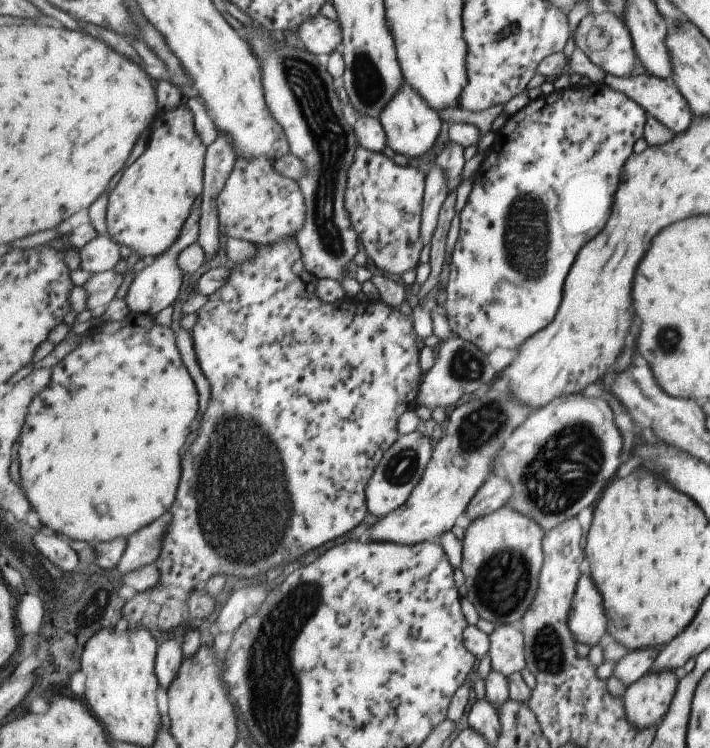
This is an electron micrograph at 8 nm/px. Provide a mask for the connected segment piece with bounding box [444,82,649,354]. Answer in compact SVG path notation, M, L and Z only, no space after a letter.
M590 82L585 87L569 86L568 88L555 90L549 95L541 95L525 105L520 111L510 115L505 126L494 133L495 142L491 146L486 158L482 162L481 168L473 175L473 190L468 196L463 209L462 221L460 222L459 240L452 252L450 262L448 285L446 286L447 300L446 309L450 330L462 339L474 342L487 354L491 354L497 348L515 348L521 346L525 340L529 340L533 334L543 330L553 322L557 316L557 310L563 300L563 288L567 274L571 266L575 264L575 258L579 250L595 238L607 224L615 200L615 192L621 184L621 174L623 174L625 163L635 152L636 142L644 137L644 130L649 114L629 95L621 91L613 90L605 82Z

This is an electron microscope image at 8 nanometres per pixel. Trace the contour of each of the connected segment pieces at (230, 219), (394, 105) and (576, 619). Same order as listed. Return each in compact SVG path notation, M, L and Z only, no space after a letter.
M239 157L235 166L218 196L218 215L220 230L227 237L241 238L257 245L275 245L286 239L295 239L304 228L308 208L306 198L297 180L279 174L273 166L271 157Z
M407 81L394 94L392 101L385 107L379 120L385 129L389 146L395 153L400 153L408 157L417 158L429 152L435 146L435 140L443 128L443 121L439 114L427 104L421 94L413 88Z
M590 570L590 575L585 574L580 578L568 624L578 642L588 644L590 645L590 648L598 645L603 636L609 636L609 619L607 610L605 610L605 606L603 606L603 604L603 596L601 596L601 591L596 585Z

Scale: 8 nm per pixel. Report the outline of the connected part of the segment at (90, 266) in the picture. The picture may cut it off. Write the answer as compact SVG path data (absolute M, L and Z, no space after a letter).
M99 235L95 240L80 248L81 269L102 273L115 268L126 254L123 246L107 235Z

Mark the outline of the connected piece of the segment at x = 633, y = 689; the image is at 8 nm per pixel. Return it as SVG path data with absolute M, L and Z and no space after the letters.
M674 670L649 671L630 684L624 695L630 723L638 729L661 724L676 697L680 679Z

